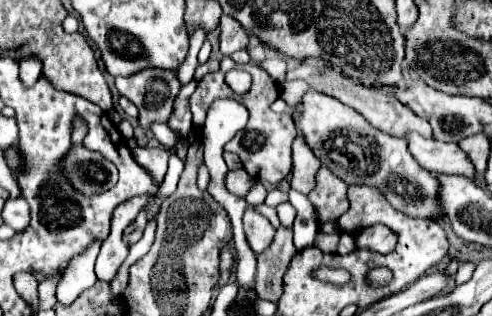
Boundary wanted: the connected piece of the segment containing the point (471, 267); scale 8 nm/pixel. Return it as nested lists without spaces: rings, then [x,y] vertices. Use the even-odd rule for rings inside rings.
[[[466,262],[460,264],[457,273],[455,274],[456,286],[467,282],[471,277],[476,268],[473,262]]]

